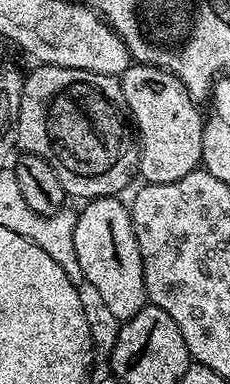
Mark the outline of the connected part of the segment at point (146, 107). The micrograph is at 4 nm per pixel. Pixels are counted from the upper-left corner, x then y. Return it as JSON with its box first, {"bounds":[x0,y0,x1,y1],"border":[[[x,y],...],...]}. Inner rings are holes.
{"bounds":[119,63,206,185],"border":[[[139,63],[129,65],[126,72],[120,74],[119,79],[122,95],[128,104],[128,112],[140,142],[139,176],[141,178],[144,176],[143,180],[150,185],[175,183],[177,179],[183,179],[184,176],[201,168],[202,131],[206,117],[203,112],[200,114],[201,106],[193,101],[184,84],[170,71]]]}

